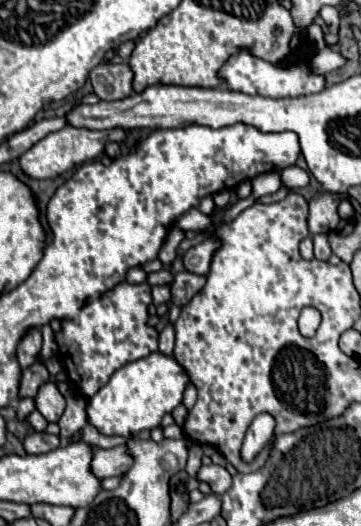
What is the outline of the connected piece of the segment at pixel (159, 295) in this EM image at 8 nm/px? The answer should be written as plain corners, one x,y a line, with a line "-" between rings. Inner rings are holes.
171,284
153,286
153,288
151,288
151,294
153,294
153,302
155,302
155,304
169,302
169,298
171,298

